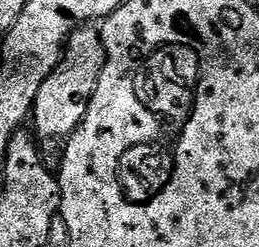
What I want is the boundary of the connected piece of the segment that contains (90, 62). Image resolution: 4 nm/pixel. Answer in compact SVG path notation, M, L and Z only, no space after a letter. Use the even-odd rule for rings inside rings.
M97 25L79 26L70 33L62 51L62 59L59 60L52 76L48 76L44 84L40 84L40 92L34 101L32 130L39 139L65 140L73 134L88 112L88 104L96 92L96 84L100 80L100 72L104 72L105 64L106 49L101 29Z

